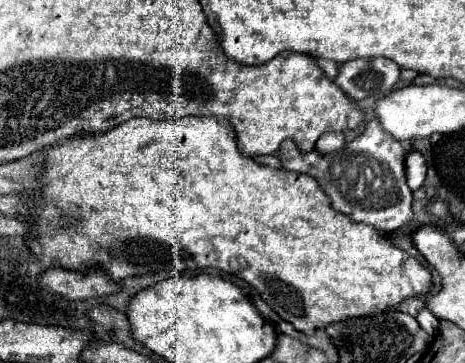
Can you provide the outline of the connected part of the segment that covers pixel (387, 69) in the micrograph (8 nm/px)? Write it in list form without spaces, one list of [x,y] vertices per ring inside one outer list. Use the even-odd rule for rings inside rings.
[[[357,58],[339,66],[335,82],[353,100],[365,96],[387,96],[401,80],[401,66],[389,58]]]

